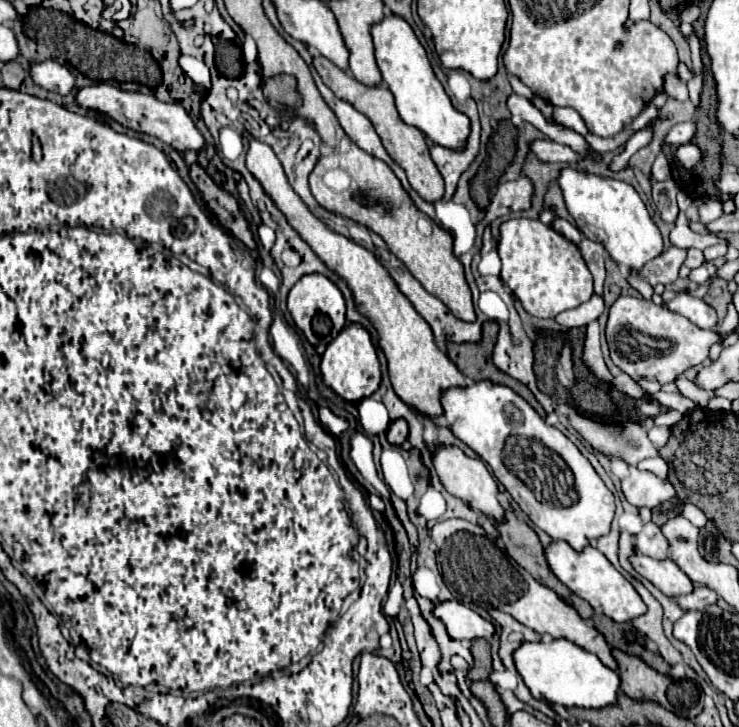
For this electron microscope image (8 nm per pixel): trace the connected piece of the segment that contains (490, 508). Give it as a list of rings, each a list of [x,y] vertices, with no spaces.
[[[441,446],[437,450],[437,454],[433,456],[433,464],[435,464],[435,470],[437,470],[437,476],[441,478],[443,486],[457,498],[461,498],[463,502],[471,504],[475,510],[487,514],[489,518],[495,518],[497,522],[505,522],[505,508],[501,506],[497,494],[499,494],[499,488],[497,488],[497,482],[495,478],[489,474],[485,462],[481,458],[469,458],[463,450],[459,450],[457,446]]]

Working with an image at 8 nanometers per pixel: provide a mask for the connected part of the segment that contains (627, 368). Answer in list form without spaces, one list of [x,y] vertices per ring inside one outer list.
[[[621,296],[613,302],[605,334],[611,360],[617,368],[635,380],[645,378],[659,384],[673,382],[685,370],[705,362],[711,344],[717,342],[717,332],[697,328],[685,320],[685,316],[671,312],[667,306],[657,306],[651,300],[631,296]]]

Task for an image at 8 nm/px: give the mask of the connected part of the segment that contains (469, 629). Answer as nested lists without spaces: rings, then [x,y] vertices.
[[[441,602],[435,606],[435,616],[443,620],[447,632],[453,640],[459,642],[473,642],[475,638],[491,638],[495,634],[493,622],[481,618],[471,608],[463,606],[461,602]]]

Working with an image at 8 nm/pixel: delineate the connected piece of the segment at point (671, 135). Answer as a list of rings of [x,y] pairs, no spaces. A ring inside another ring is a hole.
[[[693,120],[676,124],[668,132],[664,144],[674,143],[679,146],[691,141],[696,132],[696,125]]]

